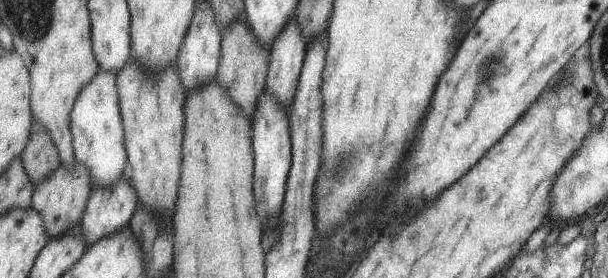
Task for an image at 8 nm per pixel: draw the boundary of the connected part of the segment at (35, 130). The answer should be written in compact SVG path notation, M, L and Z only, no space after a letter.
M31 119L29 139L23 147L20 159L32 185L41 183L60 165L57 147L53 145L49 133L35 119Z

